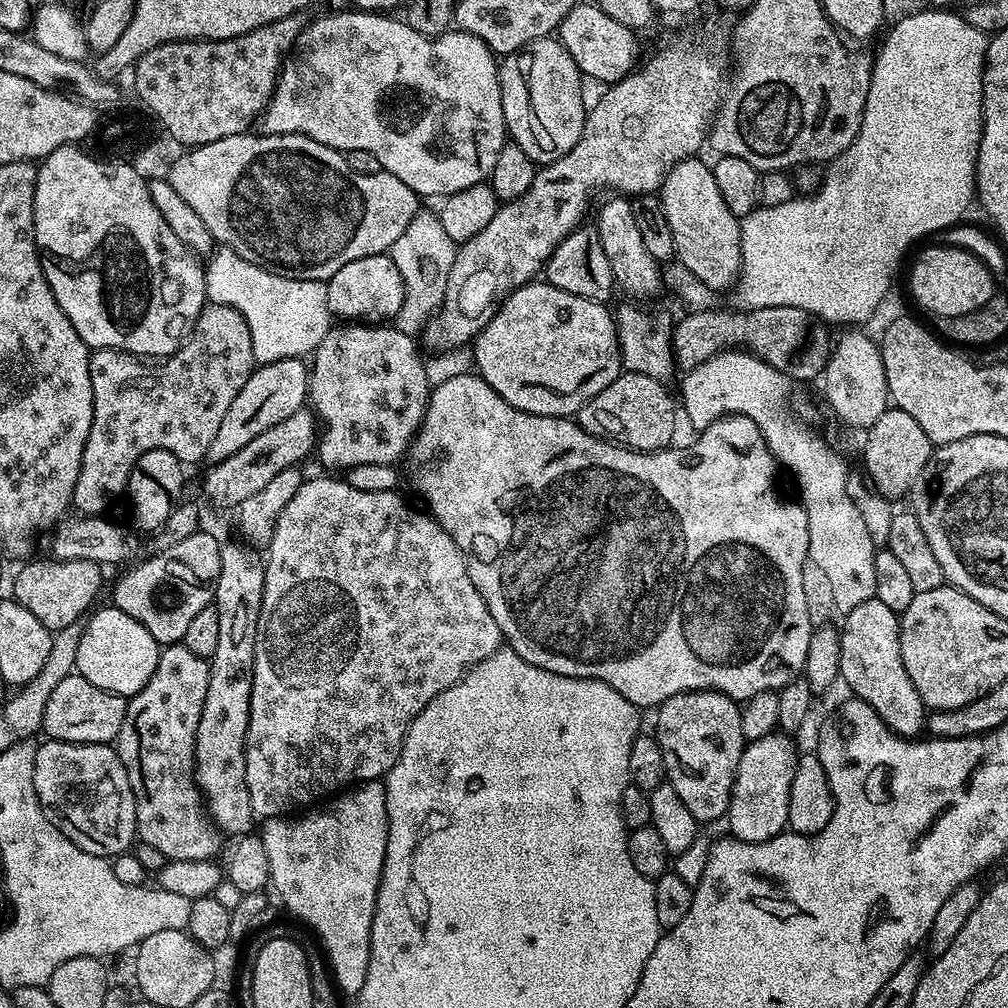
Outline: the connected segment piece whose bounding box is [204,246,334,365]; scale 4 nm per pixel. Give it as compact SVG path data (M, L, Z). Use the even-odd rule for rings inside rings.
M217 247L207 257L204 294L211 303L230 306L246 318L257 365L278 362L279 359L304 358L315 353L334 324L334 317L328 310L328 285L325 281L280 276L251 264L232 248Z

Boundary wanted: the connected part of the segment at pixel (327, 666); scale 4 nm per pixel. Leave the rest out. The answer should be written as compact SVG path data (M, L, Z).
M332 474L320 475L324 476L305 479L304 484L298 486L298 494L286 502L282 514L276 520L274 542L266 548L264 593L254 642L250 722L246 730L246 786L250 790L252 811L260 818L288 816L347 789L353 782L387 777L388 771L396 765L408 727L414 718L422 714L425 706L438 693L454 686L468 675L475 664L481 664L486 658L496 655L502 646L500 627L498 622L494 622L494 614L490 614L482 594L478 594L470 578L464 551L456 545L454 538L437 522L435 516L411 508L399 496L399 491L371 493L356 490L344 478Z

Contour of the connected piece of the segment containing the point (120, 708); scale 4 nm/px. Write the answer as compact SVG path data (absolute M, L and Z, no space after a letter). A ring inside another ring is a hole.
M79 674L62 678L46 702L43 735L49 740L65 740L71 744L112 744L126 718L128 700L102 690L94 682L86 682Z

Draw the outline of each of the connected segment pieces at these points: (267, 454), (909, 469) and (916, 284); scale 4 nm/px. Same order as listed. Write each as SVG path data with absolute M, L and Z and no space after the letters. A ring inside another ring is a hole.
M301 410L278 422L276 426L271 426L268 430L263 430L262 434L256 436L249 445L242 446L241 450L232 454L229 458L215 461L204 478L203 495L205 499L215 508L234 510L242 502L246 501L253 494L258 494L259 490L267 485L274 478L274 474L279 471L299 465L307 455L310 456L315 451L315 444L318 439L318 421L311 411ZM214 490L220 490L220 500L214 496Z
M889 406L878 422L868 427L865 436L868 437L864 440L864 468L877 494L888 500L907 497L916 485L918 474L922 474L926 462L934 456L934 445L926 438L926 430L922 430L922 426L901 408Z
M931 246L912 264L912 296L936 318L970 314L978 306L986 306L994 294L992 275L966 250Z

